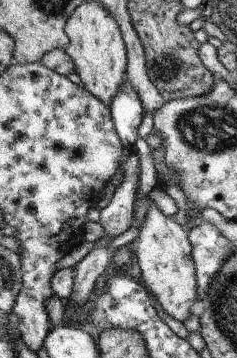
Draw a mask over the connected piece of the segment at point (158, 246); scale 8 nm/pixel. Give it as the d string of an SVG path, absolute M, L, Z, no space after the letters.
M153 202L141 225L138 246L133 254L136 256L137 276L140 276L161 309L181 323L187 321L193 314L192 306L199 299L188 228L174 222L171 216L164 216Z

